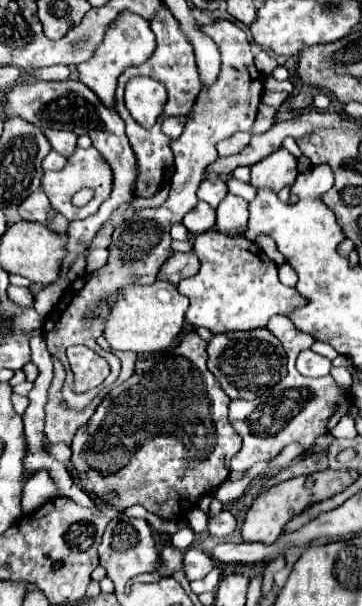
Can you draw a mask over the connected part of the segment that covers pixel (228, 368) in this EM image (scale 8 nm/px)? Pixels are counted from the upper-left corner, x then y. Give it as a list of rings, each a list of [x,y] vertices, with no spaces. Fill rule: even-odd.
[[[268,329],[228,331],[210,337],[208,369],[230,399],[254,399],[286,375],[286,353],[282,343]]]

